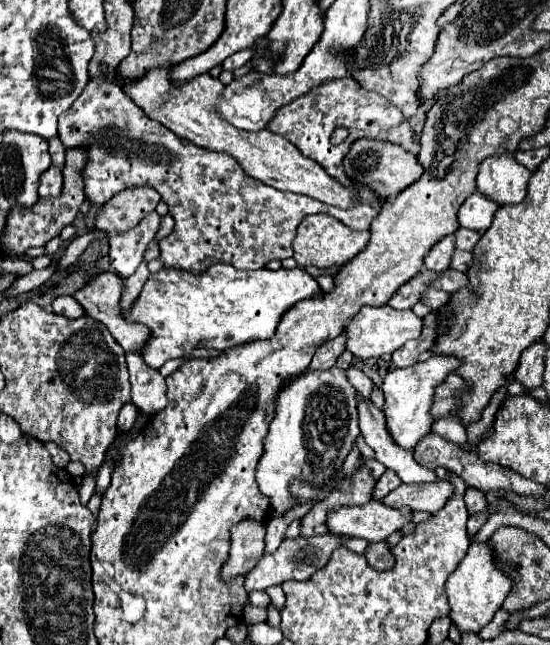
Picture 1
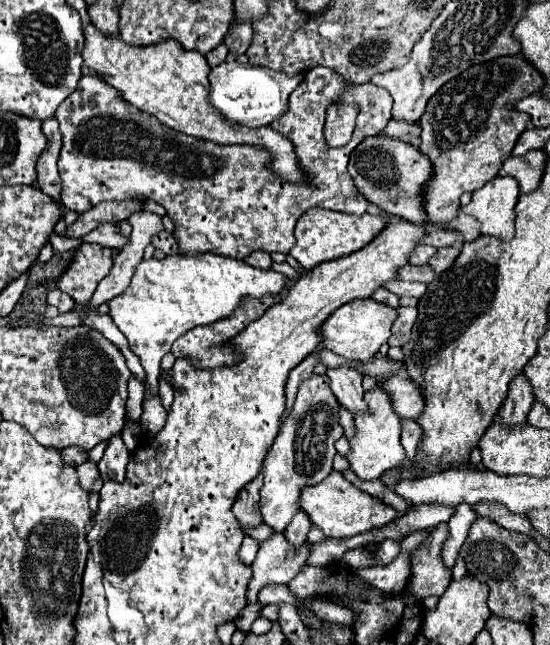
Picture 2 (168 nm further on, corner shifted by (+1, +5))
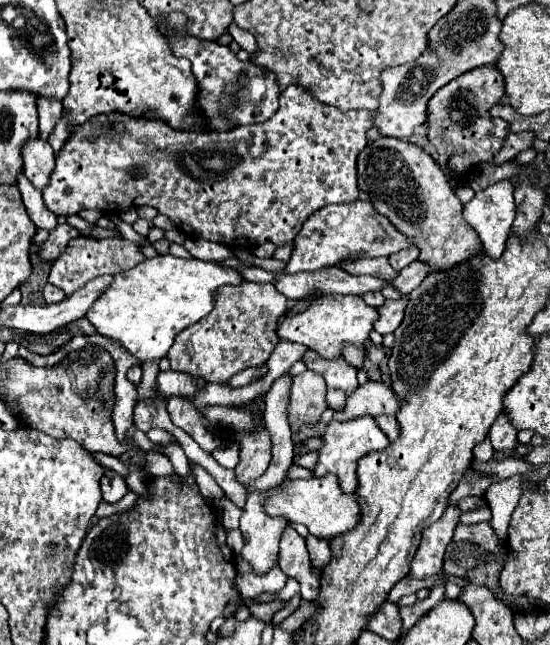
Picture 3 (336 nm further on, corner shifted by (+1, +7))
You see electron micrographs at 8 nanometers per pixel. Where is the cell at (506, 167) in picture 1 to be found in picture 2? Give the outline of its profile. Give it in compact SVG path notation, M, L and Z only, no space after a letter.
M495 176L483 188L473 192L473 200L463 206L465 214L471 214L481 224L483 236L499 240L511 240L515 234L515 204L519 200L519 184L515 178Z

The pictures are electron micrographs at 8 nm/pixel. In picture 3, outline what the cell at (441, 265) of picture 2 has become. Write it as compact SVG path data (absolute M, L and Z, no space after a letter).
M415 260L413 264L409 264L407 268L403 268L403 270L399 272L399 276L393 280L393 286L395 286L401 294L409 294L411 290L415 290L415 288L431 274L429 268L431 268L431 266L429 266L427 262Z

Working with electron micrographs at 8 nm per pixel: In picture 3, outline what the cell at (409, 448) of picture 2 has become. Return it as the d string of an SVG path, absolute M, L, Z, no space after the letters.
M375 416L377 424L381 424L381 430L389 436L389 440L397 440L401 434L401 426L395 416Z

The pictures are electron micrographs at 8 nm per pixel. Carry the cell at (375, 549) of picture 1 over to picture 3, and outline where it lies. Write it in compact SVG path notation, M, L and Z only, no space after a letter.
M309 536L307 538L307 550L311 556L311 564L313 566L327 566L331 562L331 548L329 548L329 540L323 538L315 538Z

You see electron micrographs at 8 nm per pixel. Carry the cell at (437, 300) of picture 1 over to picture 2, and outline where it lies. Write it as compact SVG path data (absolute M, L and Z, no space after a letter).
M393 280L393 282L387 282L383 288L387 288L389 292L397 294L397 296L413 296L413 298L421 298L427 290L425 284L419 284L419 282L403 282L403 280Z

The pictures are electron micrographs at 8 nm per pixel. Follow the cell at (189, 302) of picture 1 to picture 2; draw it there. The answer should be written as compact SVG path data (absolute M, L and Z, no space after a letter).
M221 254L201 256L167 256L163 260L143 260L129 288L109 300L109 316L113 324L125 334L129 348L139 356L141 366L147 372L145 398L159 394L159 364L161 358L171 350L171 344L195 326L211 324L231 316L241 304L241 296L265 296L281 294L287 278L273 270L253 268L241 260L233 260Z

